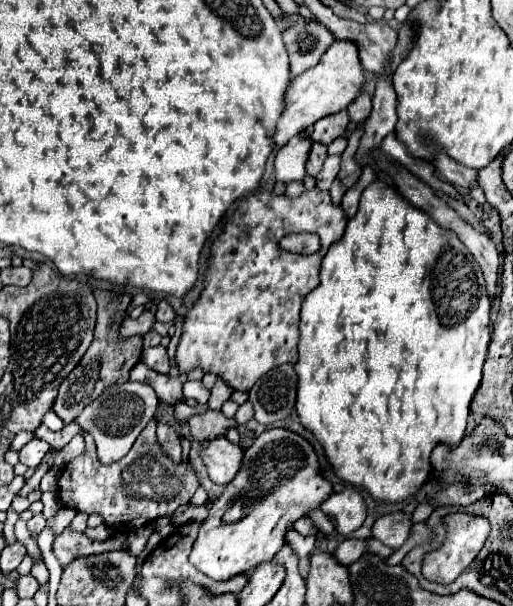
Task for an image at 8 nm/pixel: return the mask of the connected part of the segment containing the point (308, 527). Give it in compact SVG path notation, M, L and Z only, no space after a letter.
M309 518L297 520L297 522L295 522L295 530L297 530L299 534L303 534L303 536L317 536L317 534L319 534L319 530L315 528L315 524L313 524Z

